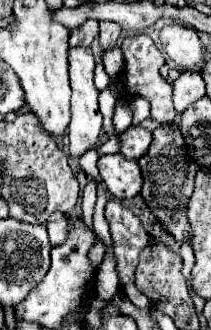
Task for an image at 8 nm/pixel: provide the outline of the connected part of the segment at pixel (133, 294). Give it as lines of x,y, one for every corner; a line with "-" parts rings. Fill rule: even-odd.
122,287
122,291
130,297
130,301
136,305
136,307
150,307
150,301
148,301
148,297
146,295
142,295
136,287

